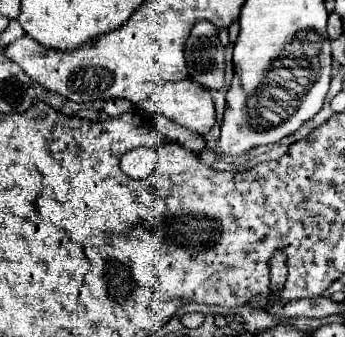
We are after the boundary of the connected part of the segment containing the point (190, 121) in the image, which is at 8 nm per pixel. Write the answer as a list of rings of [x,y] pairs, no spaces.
[[[190,79],[162,85],[150,101],[156,107],[156,113],[200,135],[206,135],[216,123],[210,93]]]

